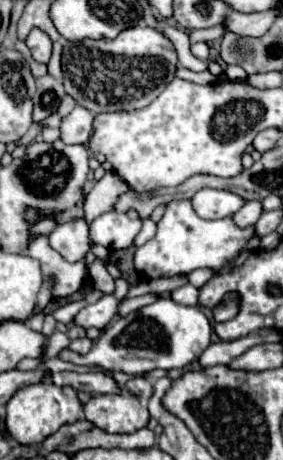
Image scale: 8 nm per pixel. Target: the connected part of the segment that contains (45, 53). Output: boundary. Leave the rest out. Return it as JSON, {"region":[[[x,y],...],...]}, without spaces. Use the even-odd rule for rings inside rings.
{"region":[[[34,28],[34,30],[28,34],[26,44],[28,44],[28,48],[30,48],[30,52],[32,52],[32,58],[34,58],[36,62],[46,64],[46,62],[50,60],[52,40],[50,40],[50,36],[48,36],[46,32],[42,32],[40,28]]]}

